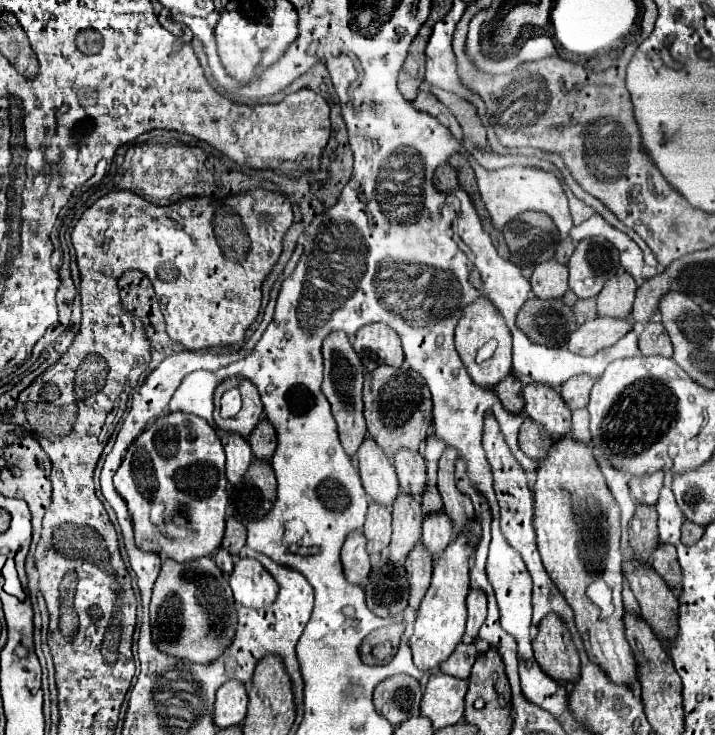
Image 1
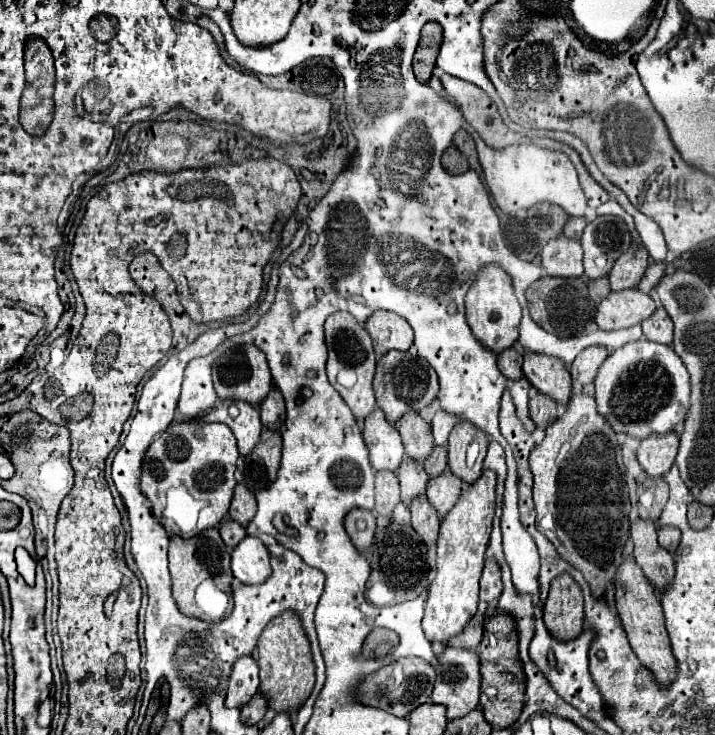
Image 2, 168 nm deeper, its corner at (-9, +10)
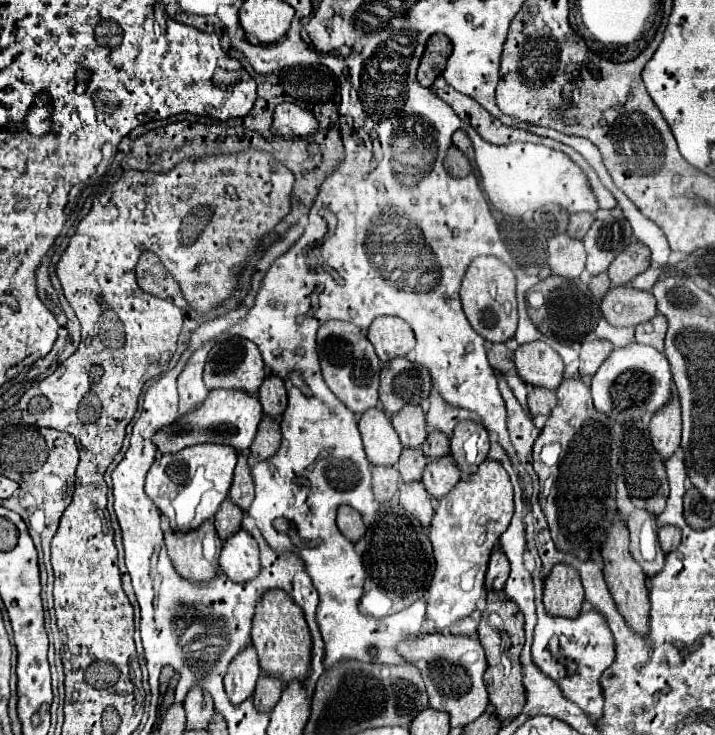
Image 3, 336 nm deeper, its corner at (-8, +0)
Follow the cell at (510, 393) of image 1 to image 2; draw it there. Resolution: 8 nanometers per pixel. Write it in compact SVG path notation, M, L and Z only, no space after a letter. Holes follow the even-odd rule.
M509 348L505 350L503 354L497 356L497 364L499 364L499 370L507 376L507 380L521 380L523 378L523 372L521 372L521 364L523 364L523 354L519 348Z

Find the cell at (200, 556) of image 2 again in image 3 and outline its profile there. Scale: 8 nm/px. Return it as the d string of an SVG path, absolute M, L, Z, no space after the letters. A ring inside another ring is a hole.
M204 522L198 530L190 530L186 534L170 532L168 528L164 532L164 540L180 576L190 580L210 580L218 574L222 540L218 538L212 522Z

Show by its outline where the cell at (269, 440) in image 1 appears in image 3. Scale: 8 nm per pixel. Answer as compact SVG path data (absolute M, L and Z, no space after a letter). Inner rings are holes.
M268 374L258 390L258 398L262 402L262 408L264 408L264 414L268 416L274 416L278 418L284 410L286 410L286 388L284 388L284 382L274 376L274 374Z

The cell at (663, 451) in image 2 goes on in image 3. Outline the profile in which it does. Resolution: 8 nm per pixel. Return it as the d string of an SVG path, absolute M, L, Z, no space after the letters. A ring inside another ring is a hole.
M676 392L670 396L670 402L652 416L650 436L664 460L680 448L680 398Z

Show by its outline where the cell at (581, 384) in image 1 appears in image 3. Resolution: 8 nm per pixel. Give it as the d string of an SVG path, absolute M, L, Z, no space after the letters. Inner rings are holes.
M608 340L584 342L580 348L580 376L592 376L612 350L614 346Z

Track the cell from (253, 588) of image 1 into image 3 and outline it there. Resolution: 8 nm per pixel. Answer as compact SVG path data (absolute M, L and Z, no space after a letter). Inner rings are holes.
M240 528L230 538L224 540L220 554L220 570L232 582L240 582L240 584L258 576L260 570L258 544L246 530Z

